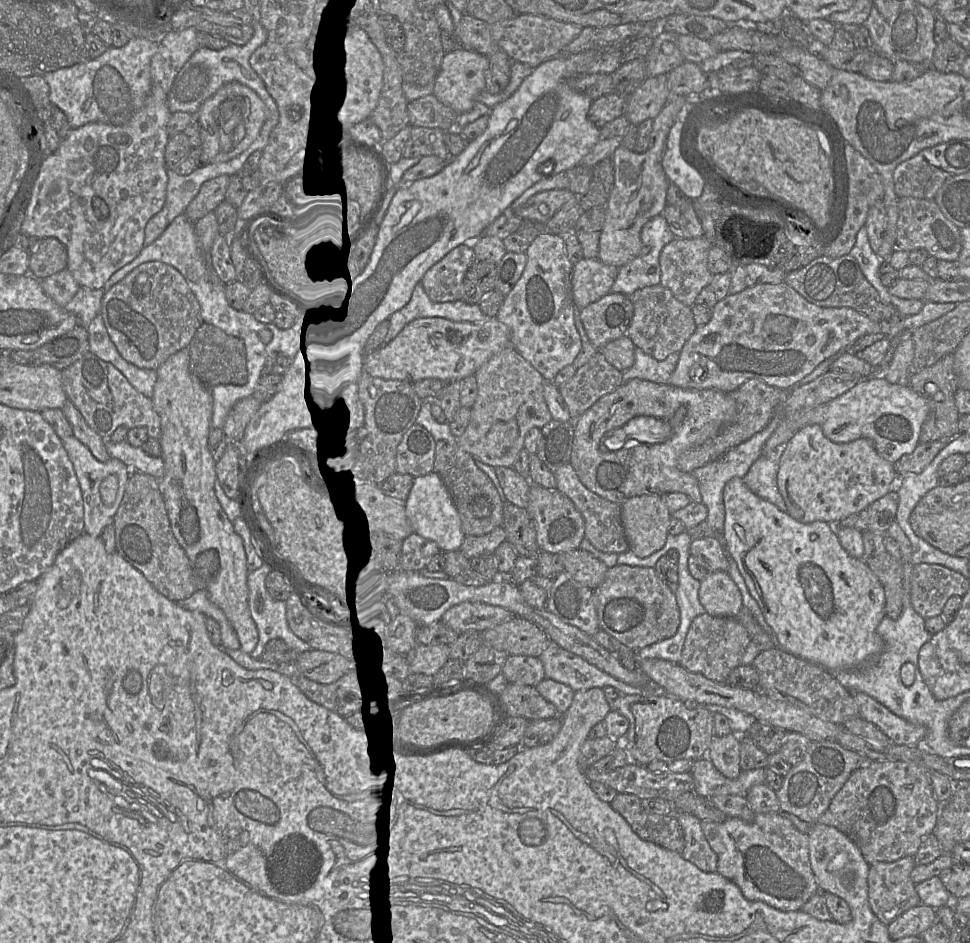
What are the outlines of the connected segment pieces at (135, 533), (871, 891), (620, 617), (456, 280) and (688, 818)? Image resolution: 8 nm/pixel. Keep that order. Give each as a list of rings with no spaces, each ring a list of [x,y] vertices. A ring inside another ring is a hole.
[[[138,471],[130,473],[113,525],[115,552],[140,571],[159,593],[177,602],[197,590],[189,559],[173,533],[158,479]]]
[[[904,857],[894,862],[876,862],[869,865],[868,901],[872,912],[886,926],[907,910],[921,904],[910,874],[915,868],[913,857]]]
[[[617,564],[608,568],[604,581],[594,589],[594,603],[600,629],[622,643],[625,650],[637,651],[668,639],[680,624],[675,593],[651,567]]]
[[[465,241],[448,252],[440,261],[426,271],[420,283],[425,293],[433,302],[451,302],[461,299],[462,283],[465,274],[475,258],[474,250],[471,247],[473,241]]]
[[[674,811],[674,815],[684,833],[685,846],[681,856],[704,872],[717,872],[717,855],[703,834],[701,820],[683,811]]]

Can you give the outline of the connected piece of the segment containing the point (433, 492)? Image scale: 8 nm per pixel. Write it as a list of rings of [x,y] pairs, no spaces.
[[[434,471],[424,476],[414,477],[412,488],[405,501],[405,514],[413,528],[413,532],[434,541],[440,551],[459,550],[465,538],[465,534],[461,529],[459,513],[446,486]]]

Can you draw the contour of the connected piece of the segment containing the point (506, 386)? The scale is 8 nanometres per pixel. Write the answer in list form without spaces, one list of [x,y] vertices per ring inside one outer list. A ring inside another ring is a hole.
[[[513,346],[503,348],[493,355],[473,374],[477,382],[477,397],[471,407],[469,424],[457,438],[457,445],[483,463],[493,467],[512,467],[524,448],[524,439],[531,428],[542,428],[552,420],[544,399],[545,379]]]

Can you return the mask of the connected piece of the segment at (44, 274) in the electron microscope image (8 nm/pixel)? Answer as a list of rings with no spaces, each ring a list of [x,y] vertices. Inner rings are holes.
[[[54,237],[39,239],[29,255],[28,274],[42,280],[66,268],[67,251],[64,245]]]

